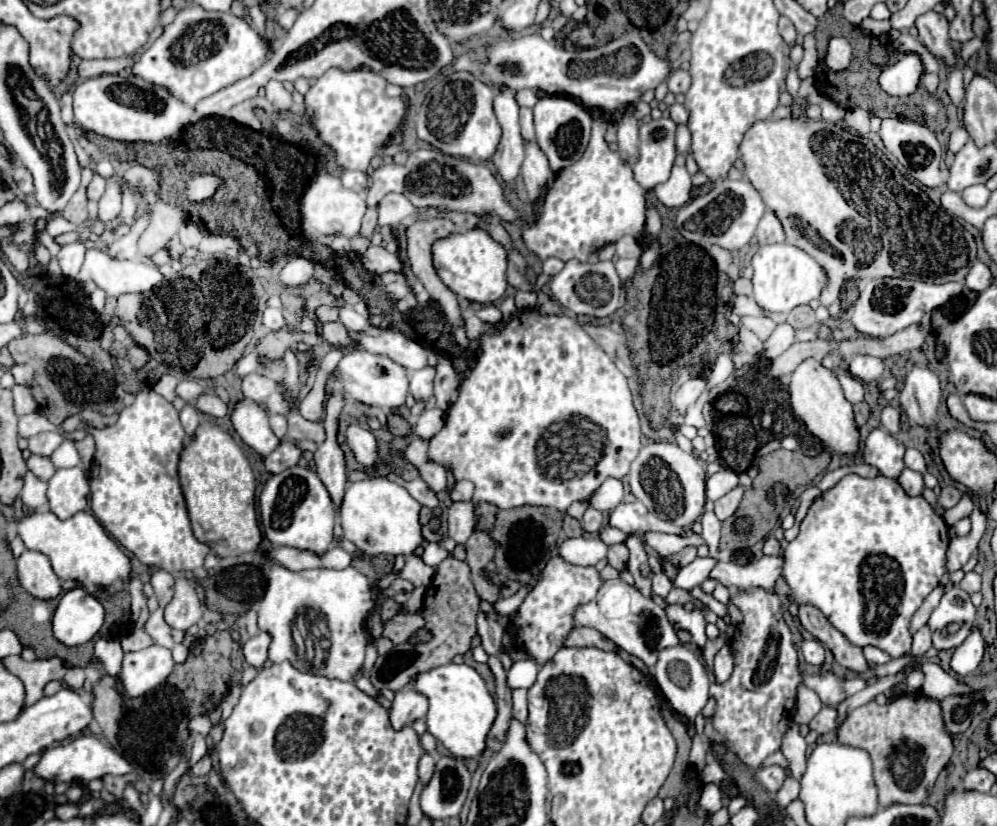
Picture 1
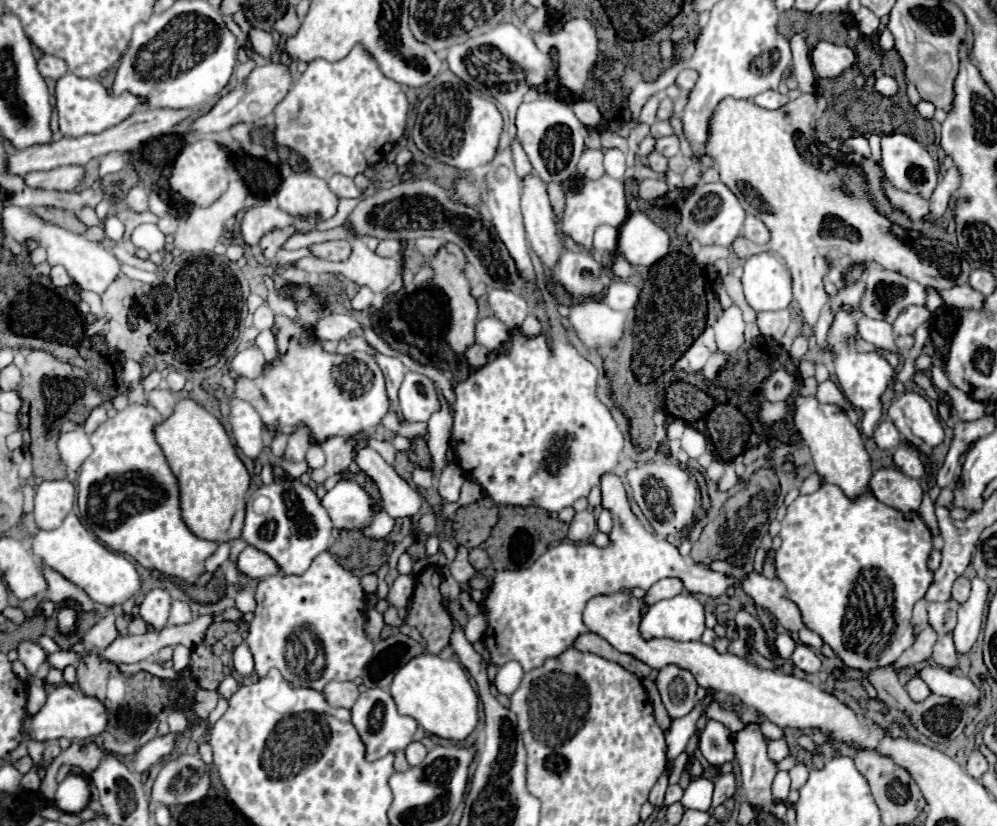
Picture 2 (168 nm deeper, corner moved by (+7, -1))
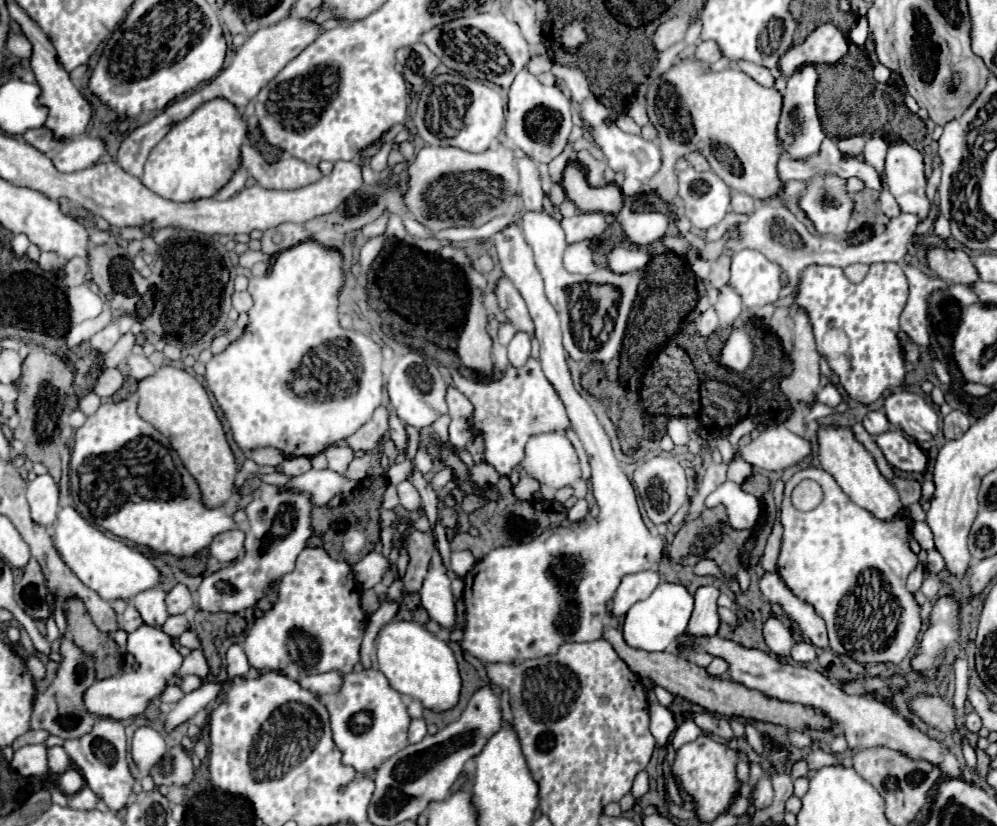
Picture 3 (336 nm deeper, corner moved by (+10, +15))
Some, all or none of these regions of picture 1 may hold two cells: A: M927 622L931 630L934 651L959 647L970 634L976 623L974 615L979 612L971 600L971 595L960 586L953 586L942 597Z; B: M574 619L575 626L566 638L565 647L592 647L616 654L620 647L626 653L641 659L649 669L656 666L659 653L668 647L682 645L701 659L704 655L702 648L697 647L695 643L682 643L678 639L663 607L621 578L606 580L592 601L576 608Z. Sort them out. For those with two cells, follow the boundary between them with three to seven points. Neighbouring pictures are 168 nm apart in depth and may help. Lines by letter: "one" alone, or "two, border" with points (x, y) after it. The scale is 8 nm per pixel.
A: one
B: two, border (575, 626), (596, 628), (618, 646)

